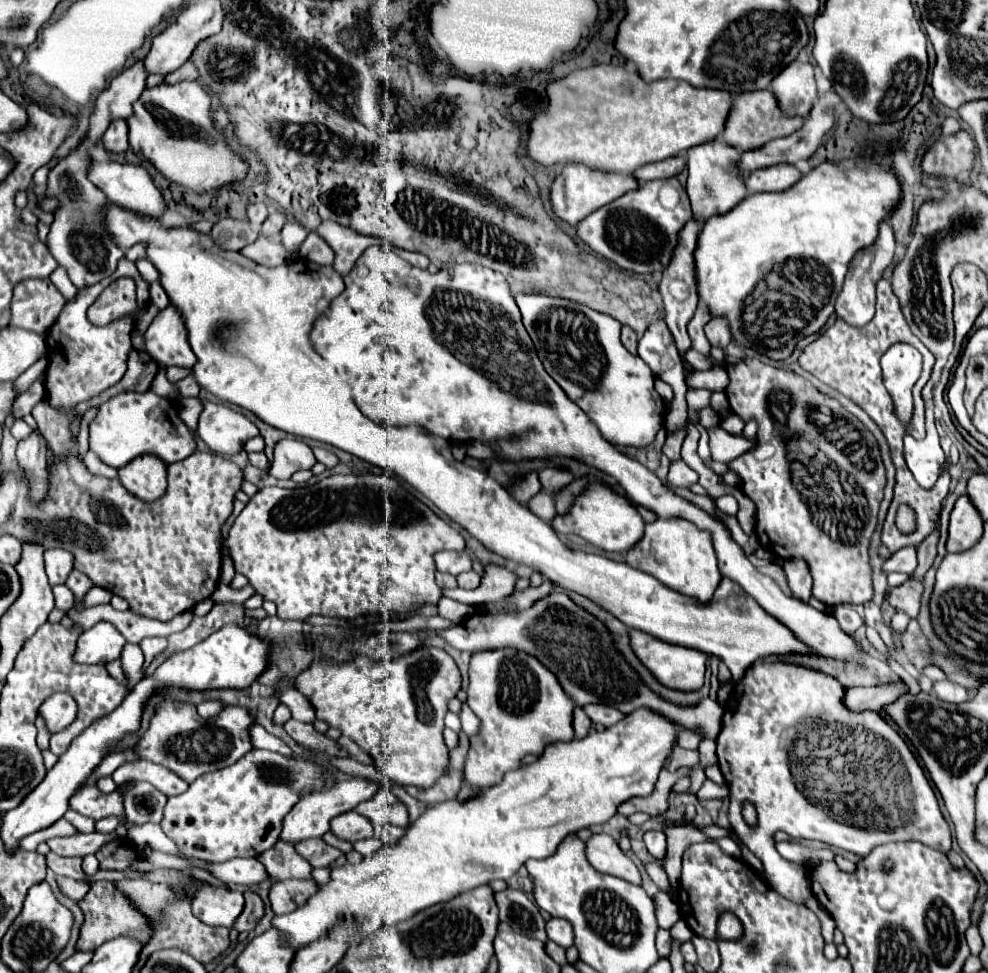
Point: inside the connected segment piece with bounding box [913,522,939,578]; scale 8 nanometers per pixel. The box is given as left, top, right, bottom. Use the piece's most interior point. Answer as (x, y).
(927, 550)

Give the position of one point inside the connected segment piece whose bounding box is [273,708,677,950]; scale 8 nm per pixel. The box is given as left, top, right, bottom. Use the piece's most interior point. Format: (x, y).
(455, 846)

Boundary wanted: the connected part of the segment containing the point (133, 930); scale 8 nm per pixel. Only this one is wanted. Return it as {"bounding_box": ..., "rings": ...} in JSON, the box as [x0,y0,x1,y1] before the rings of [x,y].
{"bounding_box":[77,882,153,950],"rings":[[[93,882],[91,890],[79,902],[79,906],[85,912],[85,924],[81,928],[77,950],[95,950],[103,942],[109,942],[121,934],[135,936],[141,942],[149,942],[149,938],[153,936],[149,918],[145,918],[137,910],[137,906],[133,906],[133,902],[129,902],[129,898],[125,898],[125,894],[121,894],[121,890],[117,890],[117,886],[113,882]]]}

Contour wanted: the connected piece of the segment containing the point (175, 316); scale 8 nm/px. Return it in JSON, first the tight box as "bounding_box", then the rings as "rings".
{"bounding_box":[143,306,195,368],"rings":[[[169,306],[157,314],[151,326],[143,334],[145,352],[159,364],[159,366],[179,366],[179,368],[193,368],[195,354],[189,348],[185,324],[181,314]]]}

